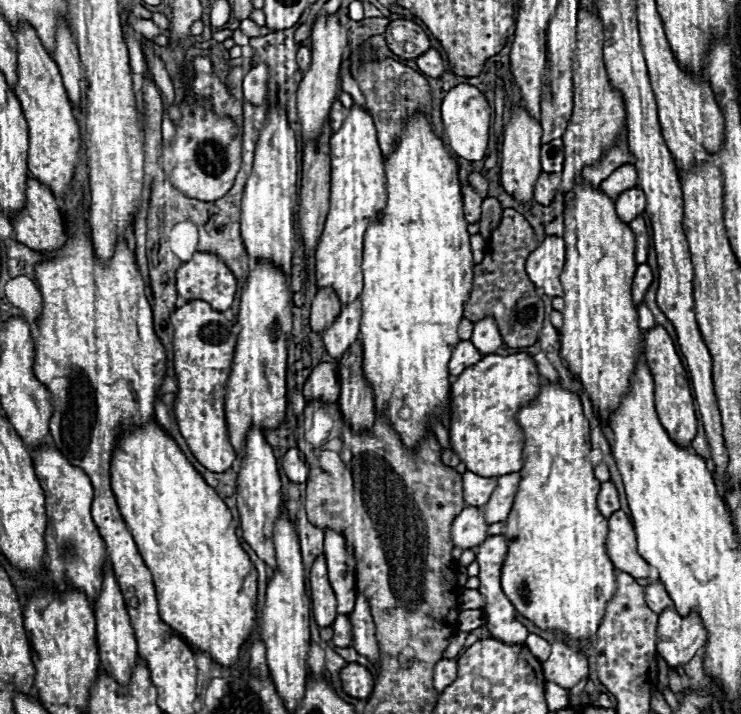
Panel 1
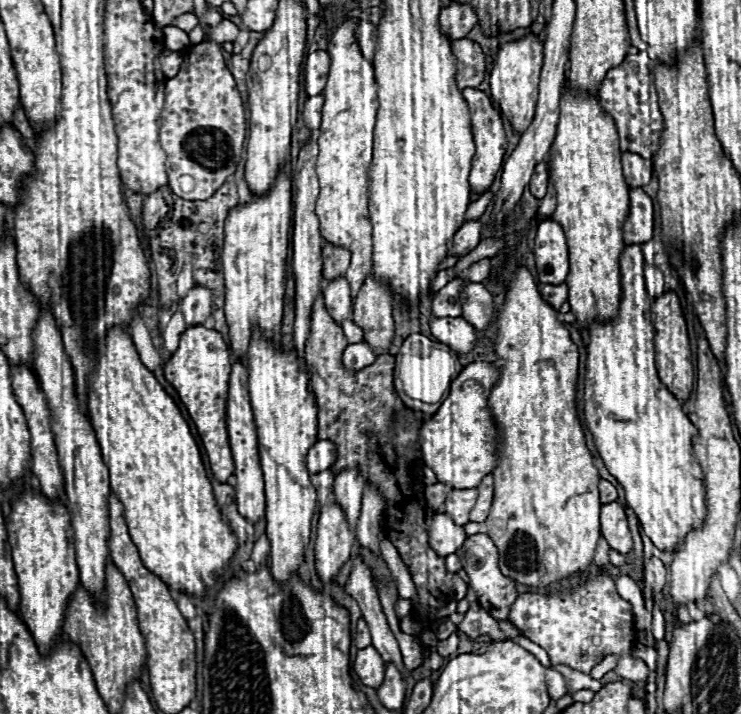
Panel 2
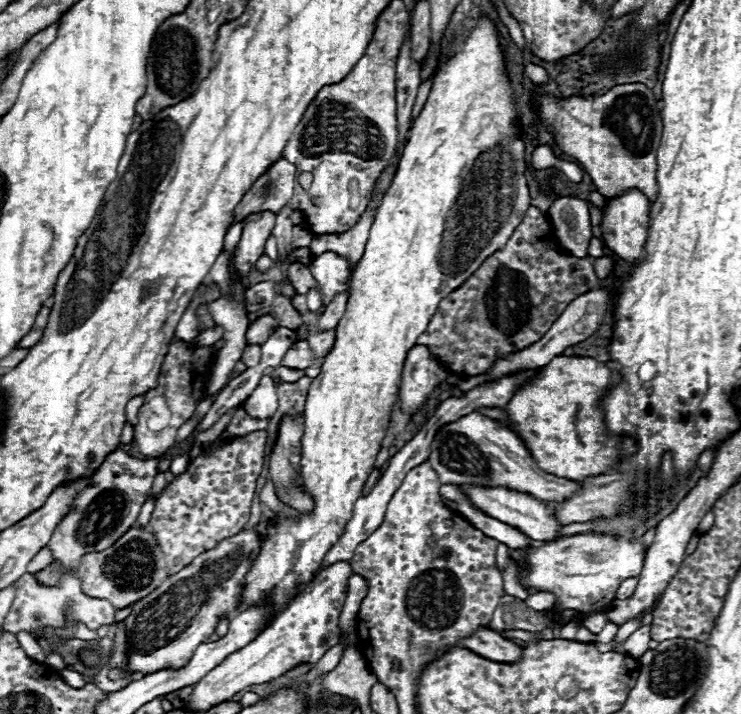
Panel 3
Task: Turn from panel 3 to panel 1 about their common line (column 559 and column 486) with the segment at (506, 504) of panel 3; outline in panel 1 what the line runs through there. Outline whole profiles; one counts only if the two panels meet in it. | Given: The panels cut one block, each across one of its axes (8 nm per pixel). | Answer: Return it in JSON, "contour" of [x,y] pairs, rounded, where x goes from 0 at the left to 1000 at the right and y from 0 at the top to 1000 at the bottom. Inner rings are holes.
{"contour":[[[629,709],[610,731],[610,759],[623,770],[634,770],[648,765],[659,748],[659,734],[653,728],[653,714],[642,714],[642,709]]]}

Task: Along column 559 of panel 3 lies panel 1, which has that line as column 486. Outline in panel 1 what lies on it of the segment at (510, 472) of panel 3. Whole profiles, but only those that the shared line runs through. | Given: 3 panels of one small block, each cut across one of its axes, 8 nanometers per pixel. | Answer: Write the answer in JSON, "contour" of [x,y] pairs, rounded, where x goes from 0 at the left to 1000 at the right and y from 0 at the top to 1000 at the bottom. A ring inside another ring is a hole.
{"contour":[[[632,658],[623,664],[623,675],[626,675],[629,709],[653,709],[669,683],[669,669],[645,667]]]}

